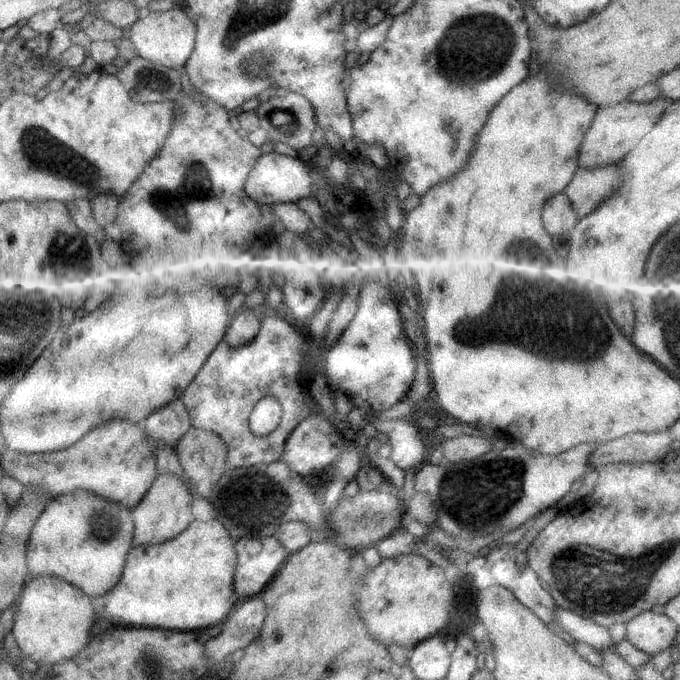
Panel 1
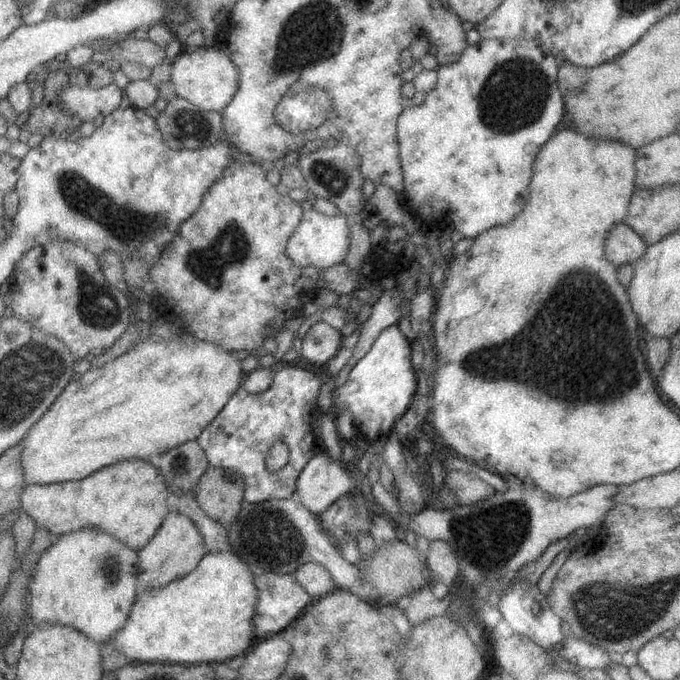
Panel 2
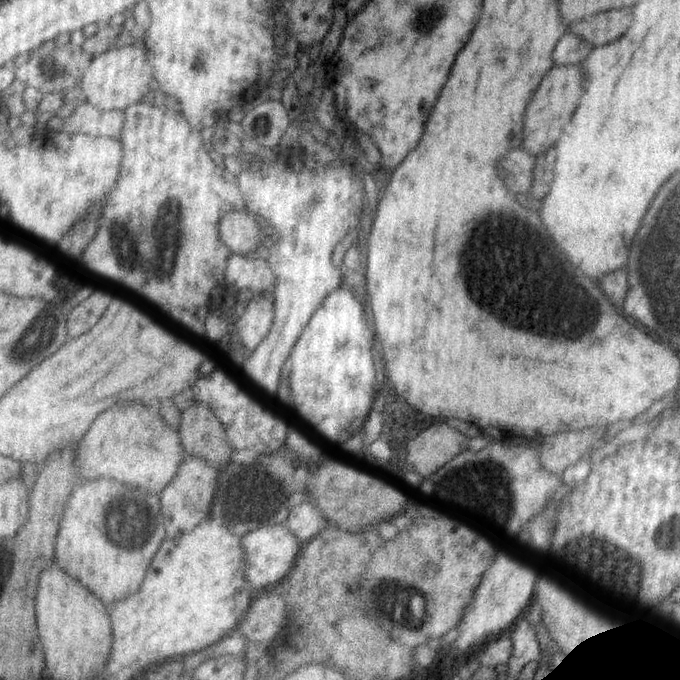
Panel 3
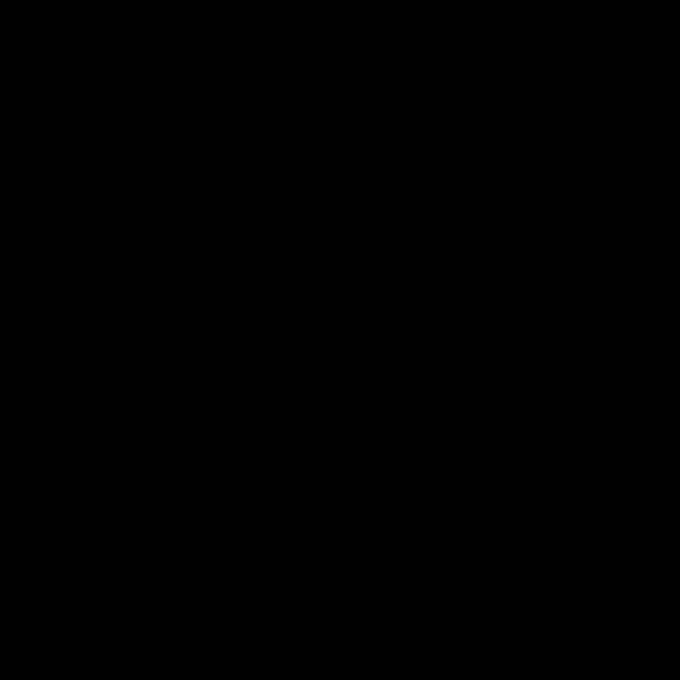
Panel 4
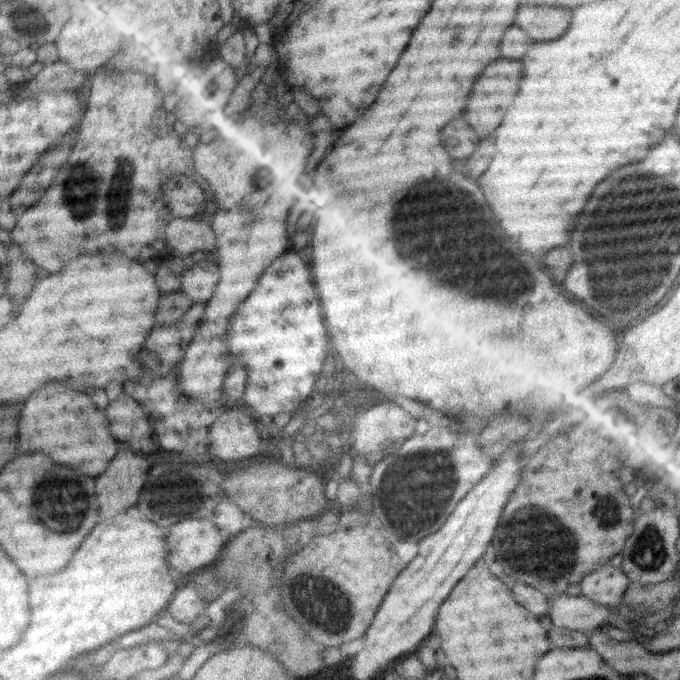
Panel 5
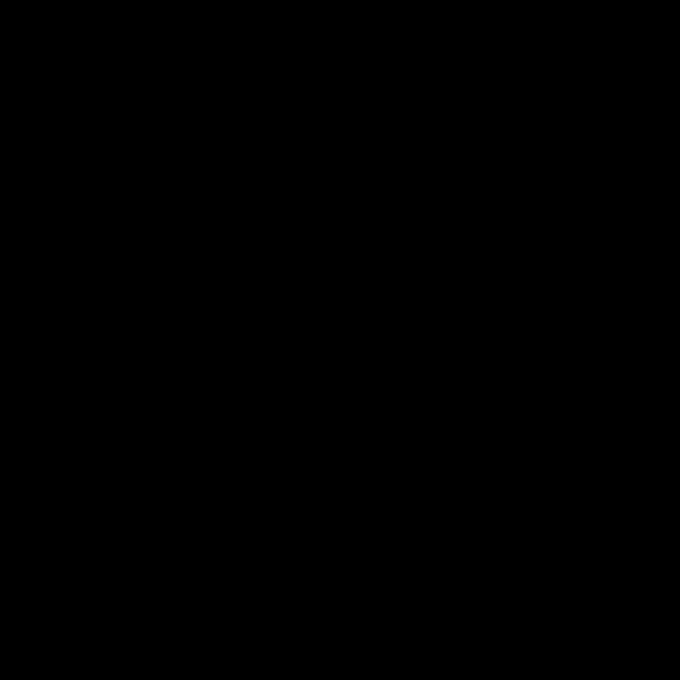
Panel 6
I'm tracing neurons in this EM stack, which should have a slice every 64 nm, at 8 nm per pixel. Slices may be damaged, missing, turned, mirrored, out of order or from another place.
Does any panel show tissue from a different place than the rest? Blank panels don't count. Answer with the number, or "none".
none

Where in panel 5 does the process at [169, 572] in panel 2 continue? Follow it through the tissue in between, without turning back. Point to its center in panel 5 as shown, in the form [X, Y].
[118, 489]

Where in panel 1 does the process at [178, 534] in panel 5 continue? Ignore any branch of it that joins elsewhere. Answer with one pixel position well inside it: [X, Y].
[260, 560]

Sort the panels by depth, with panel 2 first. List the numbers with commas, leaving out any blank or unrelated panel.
2, 1, 3, 5

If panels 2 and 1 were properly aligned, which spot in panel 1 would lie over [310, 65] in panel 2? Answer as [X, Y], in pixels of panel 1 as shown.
[266, 23]

